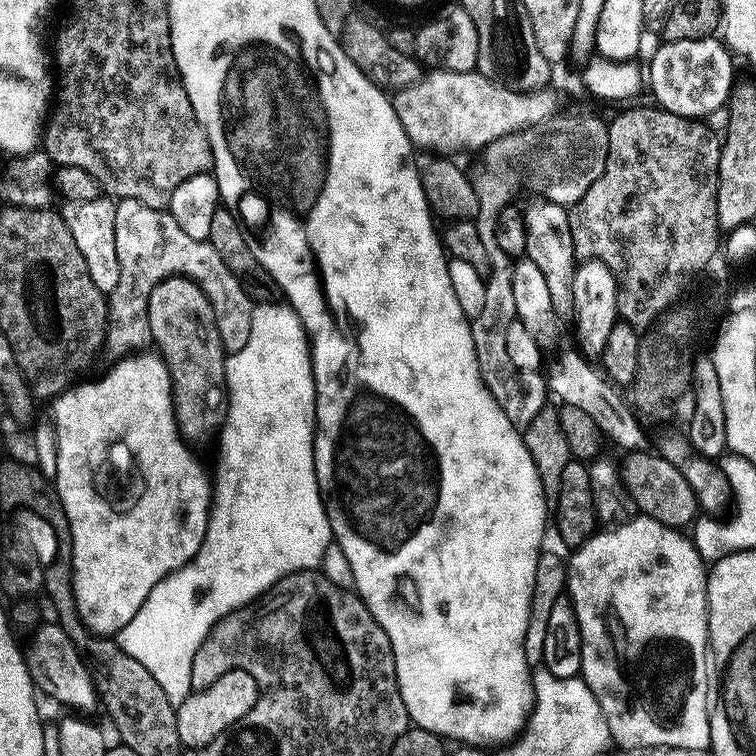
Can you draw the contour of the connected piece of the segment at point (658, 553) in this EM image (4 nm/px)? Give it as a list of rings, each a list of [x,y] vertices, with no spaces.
[[[643,514],[637,515],[635,518],[629,518],[623,522],[617,523],[615,526],[608,526],[603,530],[597,531],[586,543],[581,544],[579,548],[571,553],[570,559],[567,561],[566,567],[568,569],[568,583],[566,585],[566,595],[572,602],[572,608],[576,611],[578,618],[578,626],[580,627],[580,637],[582,638],[582,666],[580,671],[582,679],[586,682],[586,686],[590,686],[590,690],[598,698],[598,702],[602,706],[602,714],[608,723],[608,731],[611,739],[616,740],[624,748],[642,749],[642,748],[681,748],[682,750],[698,750],[703,753],[705,750],[711,749],[712,739],[710,738],[710,696],[708,700],[708,668],[710,672],[710,645],[708,643],[708,577],[706,575],[705,561],[701,560],[696,545],[692,543],[691,539],[683,531],[666,528],[663,524],[659,524],[654,518],[645,516]]]

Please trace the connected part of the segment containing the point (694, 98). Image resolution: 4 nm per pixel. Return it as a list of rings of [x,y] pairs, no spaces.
[[[715,35],[697,40],[679,40],[674,43],[661,43],[661,48],[652,56],[648,68],[646,64],[646,84],[652,87],[652,96],[659,107],[685,118],[704,118],[716,112],[728,100],[732,92],[733,53]]]

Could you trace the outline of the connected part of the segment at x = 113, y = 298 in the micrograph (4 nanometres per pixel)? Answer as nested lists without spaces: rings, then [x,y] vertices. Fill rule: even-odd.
[[[120,200],[116,204],[116,217],[114,218],[114,236],[118,250],[118,266],[120,267],[120,281],[118,286],[110,293],[108,300],[108,340],[120,351],[120,354],[132,354],[145,347],[144,343],[152,340],[152,331],[148,325],[148,299],[158,286],[168,276],[189,276],[203,289],[210,298],[211,305],[216,311],[216,321],[220,327],[220,337],[224,343],[225,353],[231,354],[242,350],[246,342],[250,342],[252,329],[252,309],[254,301],[247,290],[240,284],[239,278],[230,274],[230,266],[222,262],[222,254],[214,250],[214,246],[207,240],[195,240],[174,222],[172,213],[163,208],[151,208],[137,200]]]

